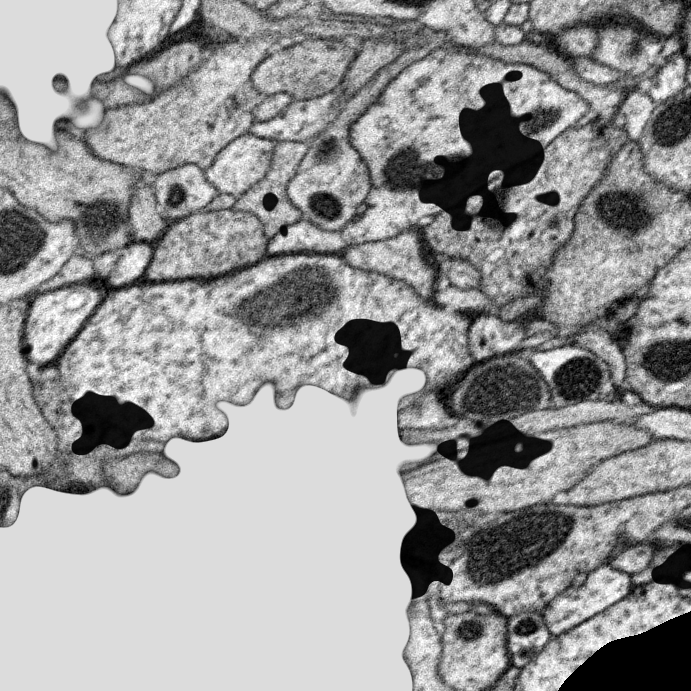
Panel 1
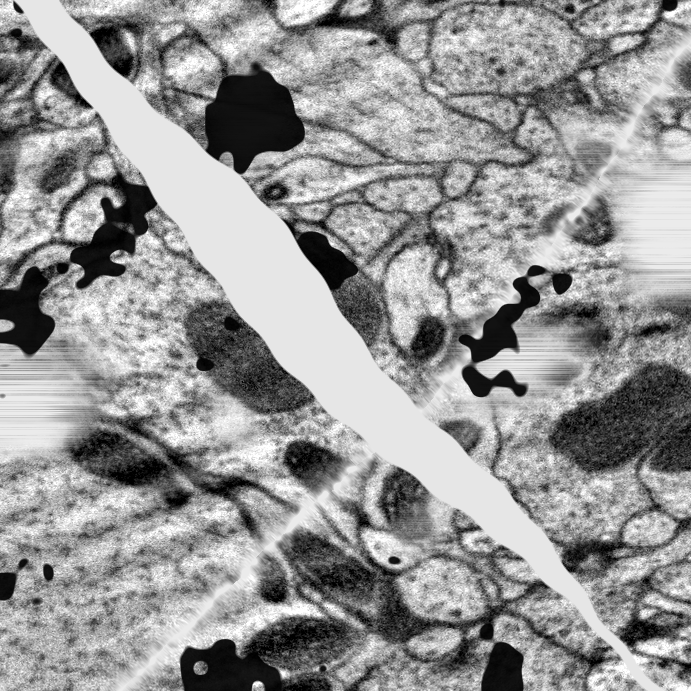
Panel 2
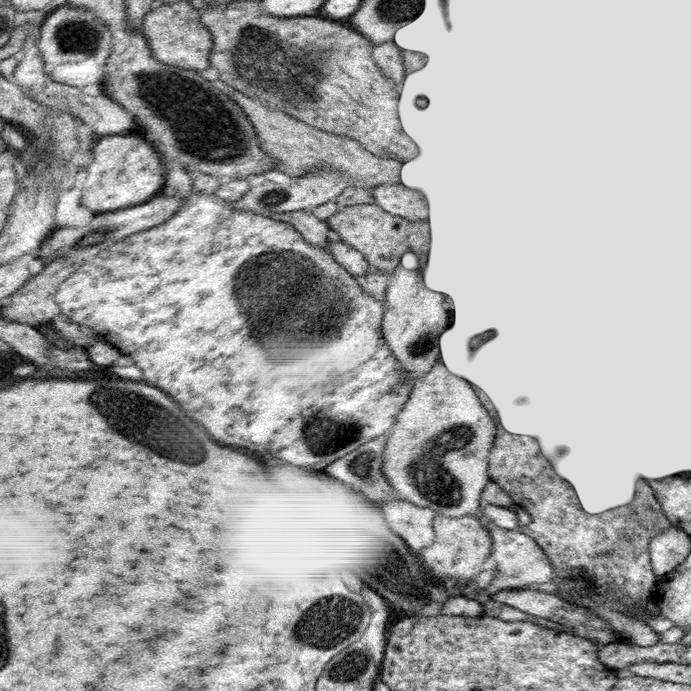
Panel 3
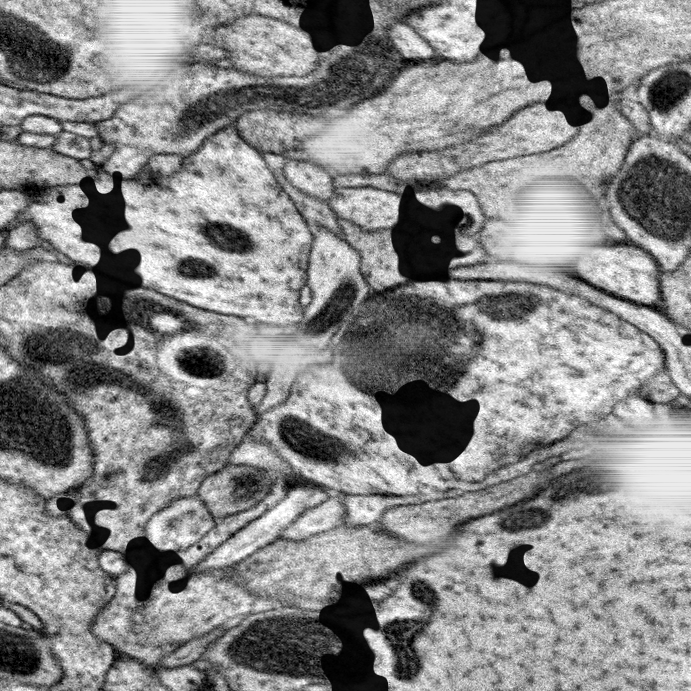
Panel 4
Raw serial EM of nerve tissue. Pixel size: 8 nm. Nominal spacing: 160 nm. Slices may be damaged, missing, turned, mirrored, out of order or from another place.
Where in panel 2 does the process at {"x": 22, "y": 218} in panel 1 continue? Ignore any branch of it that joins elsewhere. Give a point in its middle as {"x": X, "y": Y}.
{"x": 51, "y": 171}

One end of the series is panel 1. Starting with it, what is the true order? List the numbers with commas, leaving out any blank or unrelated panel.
1, 4, 2, 3

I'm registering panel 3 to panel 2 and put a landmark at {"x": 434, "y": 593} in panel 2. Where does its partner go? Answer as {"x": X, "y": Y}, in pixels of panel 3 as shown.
{"x": 449, "y": 565}

